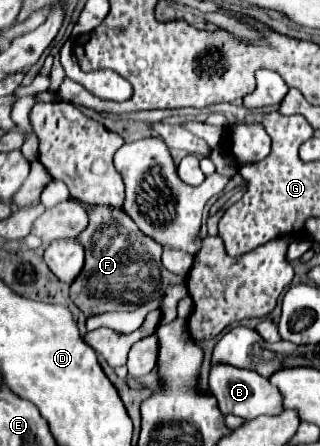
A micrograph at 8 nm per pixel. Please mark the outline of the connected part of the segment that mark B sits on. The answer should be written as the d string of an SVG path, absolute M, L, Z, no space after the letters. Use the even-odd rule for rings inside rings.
M214 363L210 369L210 379L208 379L212 395L218 399L218 407L224 415L240 415L244 419L254 419L260 415L278 415L282 411L282 397L280 391L270 385L268 379L260 377L258 373L252 373L250 369L236 369L232 365L224 363Z

